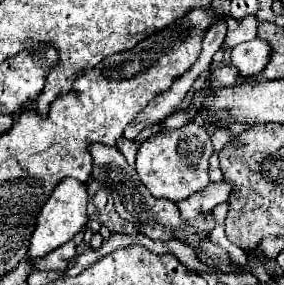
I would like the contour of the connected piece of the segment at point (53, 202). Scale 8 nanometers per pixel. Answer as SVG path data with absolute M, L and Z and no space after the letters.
M67 177L55 187L51 197L43 205L41 213L37 215L35 231L29 241L29 259L39 259L39 257L51 253L53 249L61 247L63 243L71 241L73 235L77 231L81 231L81 227L85 223L87 223L87 187L81 181Z

